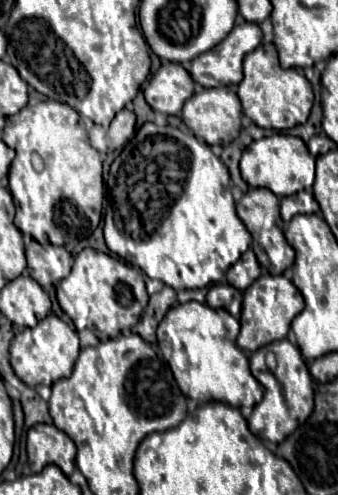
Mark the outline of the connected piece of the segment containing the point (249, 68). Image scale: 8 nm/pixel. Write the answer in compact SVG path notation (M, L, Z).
M262 44L244 58L244 80L240 82L238 96L244 114L252 122L256 122L260 128L274 130L288 130L296 124L304 124L308 120L314 100L312 86L304 74L280 68L274 44Z

